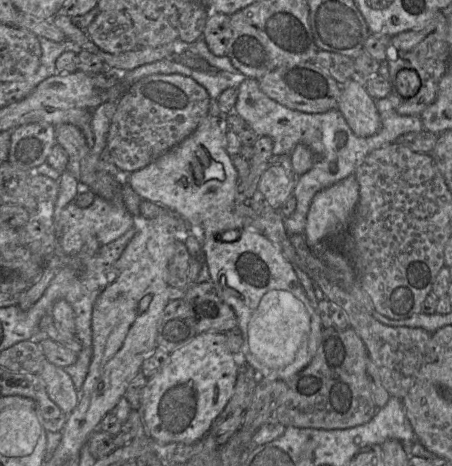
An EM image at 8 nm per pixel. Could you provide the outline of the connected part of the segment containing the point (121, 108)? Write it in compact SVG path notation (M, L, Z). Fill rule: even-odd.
M154 74L133 84L118 100L107 136L112 162L125 172L139 170L190 136L206 117L211 97L193 78Z

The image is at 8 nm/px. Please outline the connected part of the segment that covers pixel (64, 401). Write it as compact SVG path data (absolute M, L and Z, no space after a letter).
M48 360L44 362L39 375L45 384L49 398L66 415L69 415L79 402L79 391L75 388L70 375L63 367Z

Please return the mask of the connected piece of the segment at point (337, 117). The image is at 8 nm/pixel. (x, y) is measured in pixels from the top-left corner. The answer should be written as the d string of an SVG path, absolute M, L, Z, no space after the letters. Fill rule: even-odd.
M250 77L238 87L237 101L233 110L246 121L258 137L268 136L272 139L273 155L291 155L295 146L303 143L310 148L312 154L319 153L323 156L322 162L313 164L309 171L296 179L293 193L297 200L296 209L290 217L285 218L289 240L291 234L304 234L309 207L316 193L354 174L372 151L394 143L406 133L423 131L421 117L400 115L389 97L376 100L376 105L381 119L381 129L373 136L362 138L353 133L338 108L324 113L290 109L268 97L261 90L259 81Z

